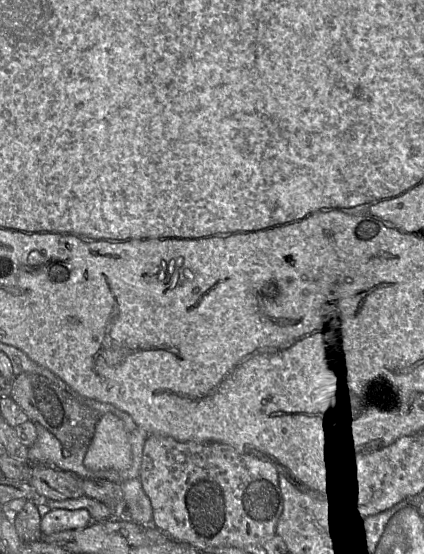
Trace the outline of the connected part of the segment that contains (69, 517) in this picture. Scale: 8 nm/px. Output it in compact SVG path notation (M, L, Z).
M64 508L52 509L41 518L40 530L42 535L81 529L96 523L86 509L68 510Z

